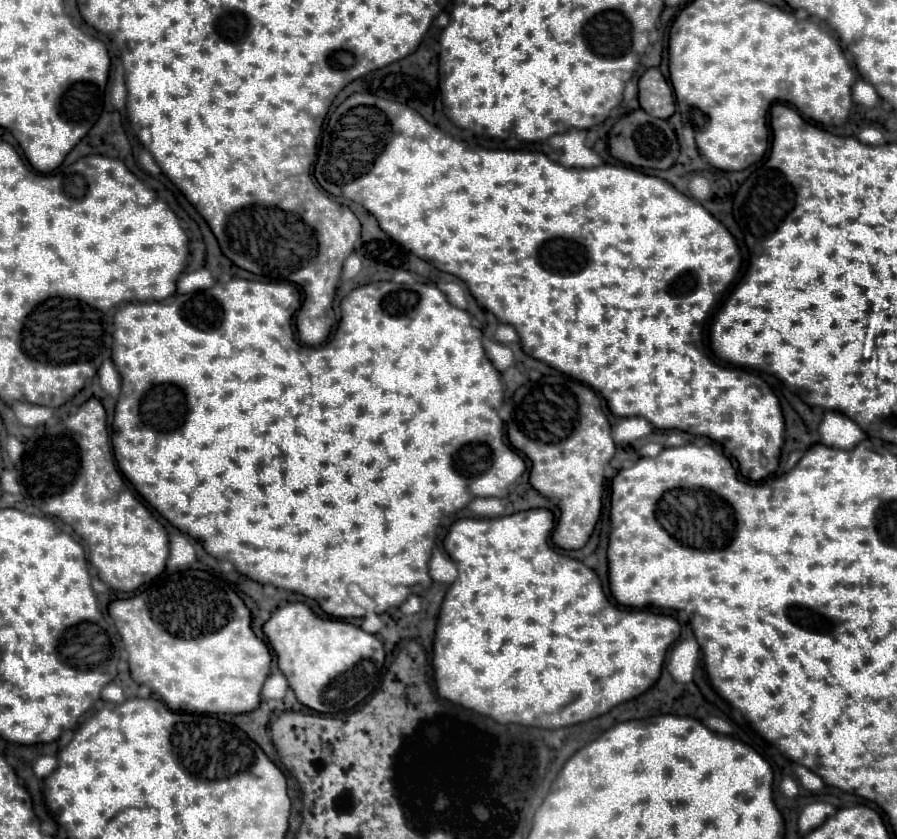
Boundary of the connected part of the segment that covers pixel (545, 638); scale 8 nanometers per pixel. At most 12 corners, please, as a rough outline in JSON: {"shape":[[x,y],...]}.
{"shape":[[462,518],[436,690],[552,730],[644,694],[680,636],[550,546]]}

